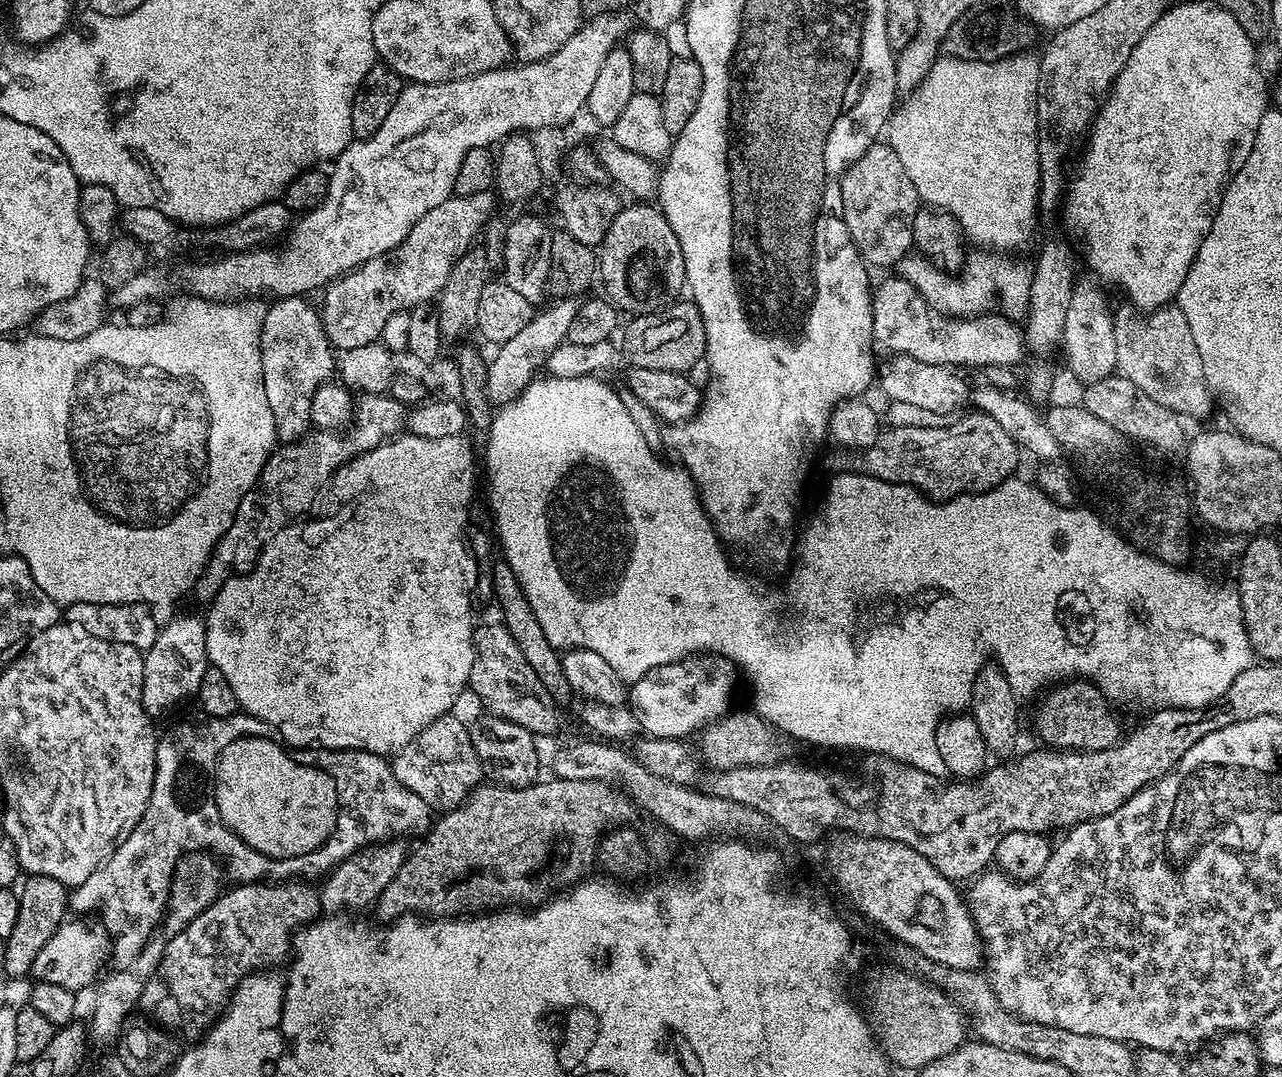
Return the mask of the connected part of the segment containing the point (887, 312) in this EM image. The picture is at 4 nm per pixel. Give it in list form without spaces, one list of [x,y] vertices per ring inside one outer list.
[[[901,276],[882,281],[872,292],[872,334],[875,345],[889,353],[913,356],[926,365],[1012,366],[1022,358],[1026,336],[1010,320],[983,313],[976,317],[950,317],[935,314],[912,283]]]

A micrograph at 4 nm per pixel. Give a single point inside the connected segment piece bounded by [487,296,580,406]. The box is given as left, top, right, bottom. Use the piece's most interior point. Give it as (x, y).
(517, 361)

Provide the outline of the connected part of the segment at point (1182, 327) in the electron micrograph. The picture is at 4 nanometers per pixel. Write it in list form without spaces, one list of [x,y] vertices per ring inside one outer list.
[[[1125,306],[1117,307],[1114,317],[1116,372],[1130,378],[1134,386],[1139,386],[1148,397],[1154,398],[1154,402],[1166,406],[1166,410],[1174,410],[1182,418],[1206,419],[1212,412],[1214,393],[1206,382],[1202,358],[1198,346],[1194,346],[1194,334],[1190,334],[1190,325],[1182,310],[1165,306],[1154,312],[1138,314],[1137,309]]]

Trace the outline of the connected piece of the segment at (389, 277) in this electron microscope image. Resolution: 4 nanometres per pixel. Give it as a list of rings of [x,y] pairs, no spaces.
[[[472,190],[467,196],[453,194],[442,206],[434,206],[430,214],[418,218],[394,250],[331,281],[323,289],[324,301],[318,304],[318,311],[333,349],[341,354],[379,341],[390,318],[435,301],[455,263],[477,243],[476,235],[487,226],[496,202],[497,197],[488,190]]]

